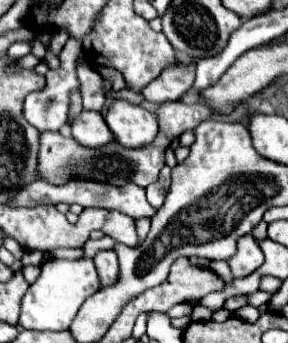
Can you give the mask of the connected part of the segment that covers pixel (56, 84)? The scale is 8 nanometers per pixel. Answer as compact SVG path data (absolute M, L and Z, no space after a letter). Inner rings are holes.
M67 40L65 48L61 50L59 54L59 60L61 60L61 66L59 70L49 70L47 72L47 86L39 92L31 92L25 100L25 106L23 106L23 116L25 120L35 126L39 132L49 132L49 130L59 130L65 122L67 122L67 108L69 108L69 90L73 88L79 88L79 82L77 82L76 72L76 59L82 52L82 44L77 40Z

